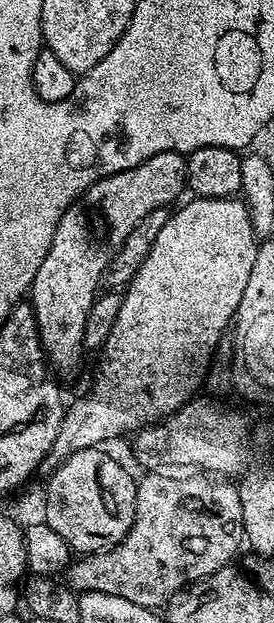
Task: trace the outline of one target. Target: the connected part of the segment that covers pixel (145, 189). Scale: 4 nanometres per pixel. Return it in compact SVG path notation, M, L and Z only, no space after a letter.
M172 150L161 152L137 164L137 168L117 172L93 183L61 216L53 244L49 244L49 252L45 260L41 260L41 268L37 268L29 291L39 342L52 371L78 372L79 361L85 357L85 320L89 320L89 308L93 308L100 293L99 284L104 283L112 256L149 212L180 201L179 193L184 193L186 181L184 155L174 154Z

